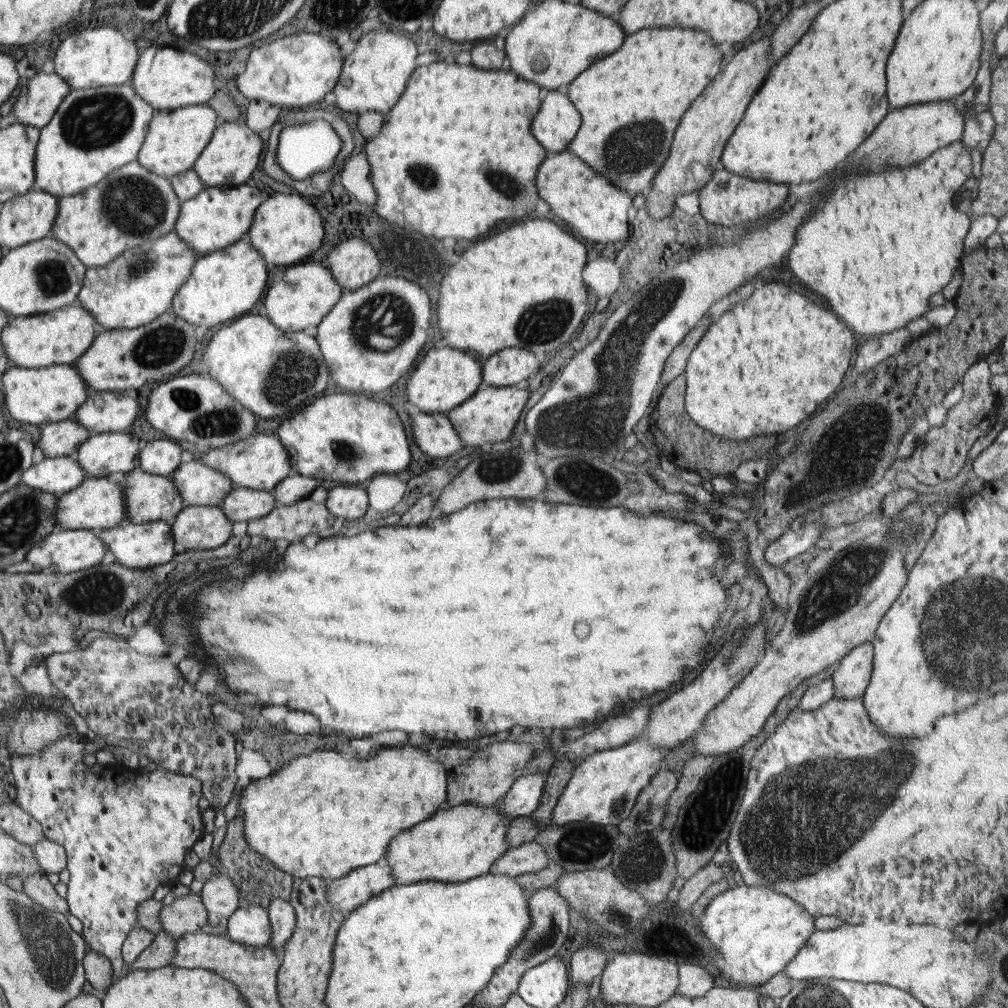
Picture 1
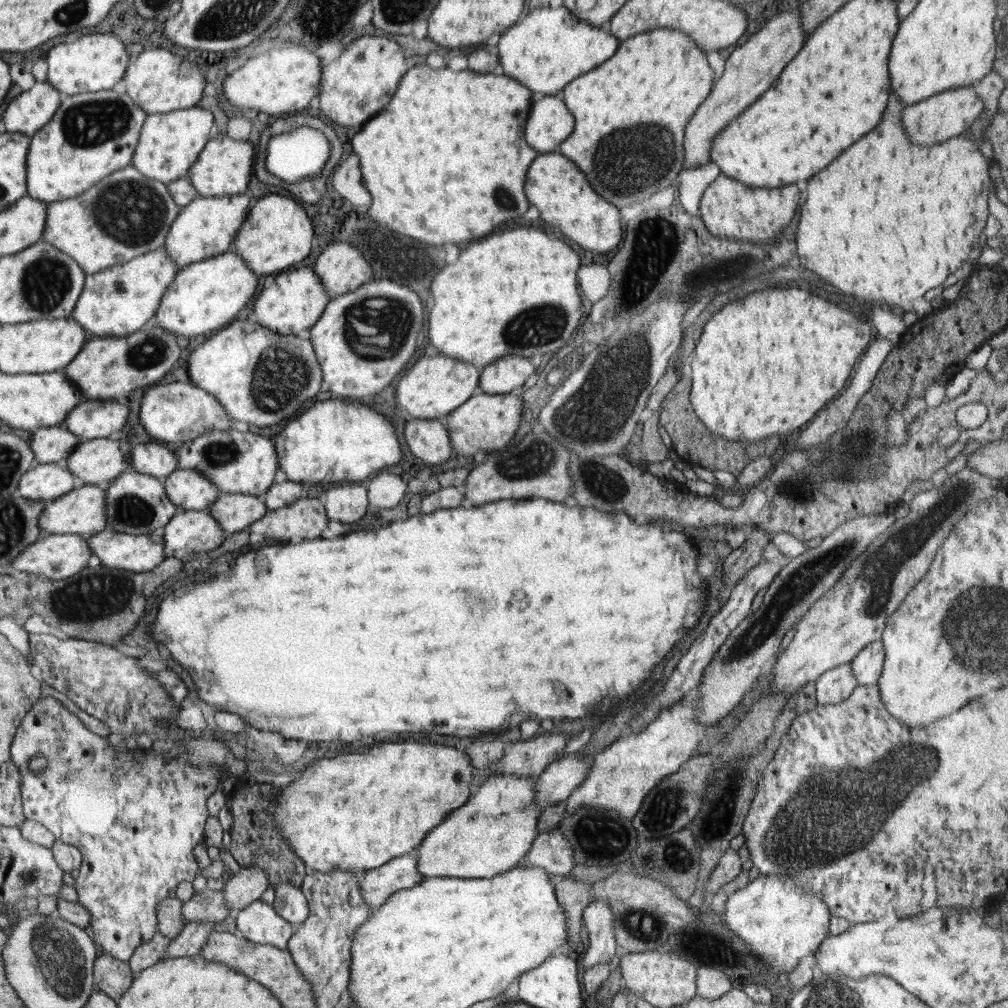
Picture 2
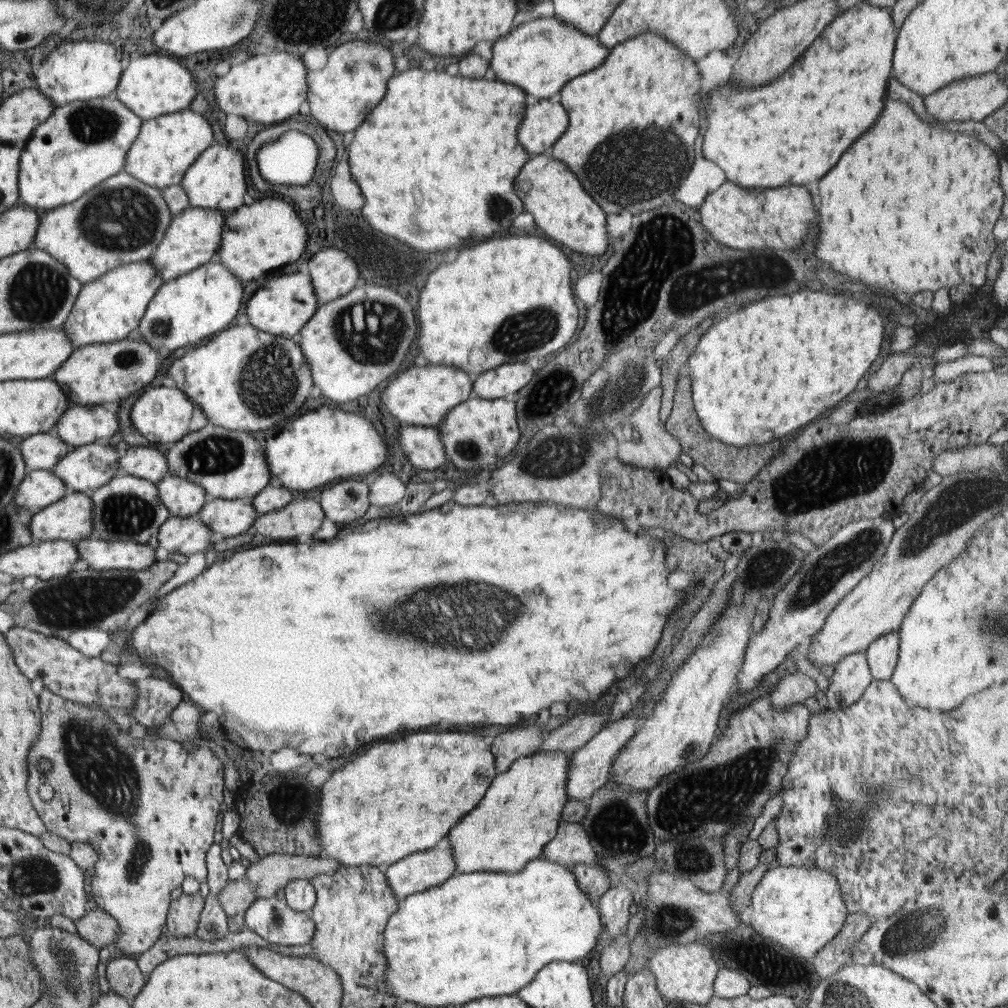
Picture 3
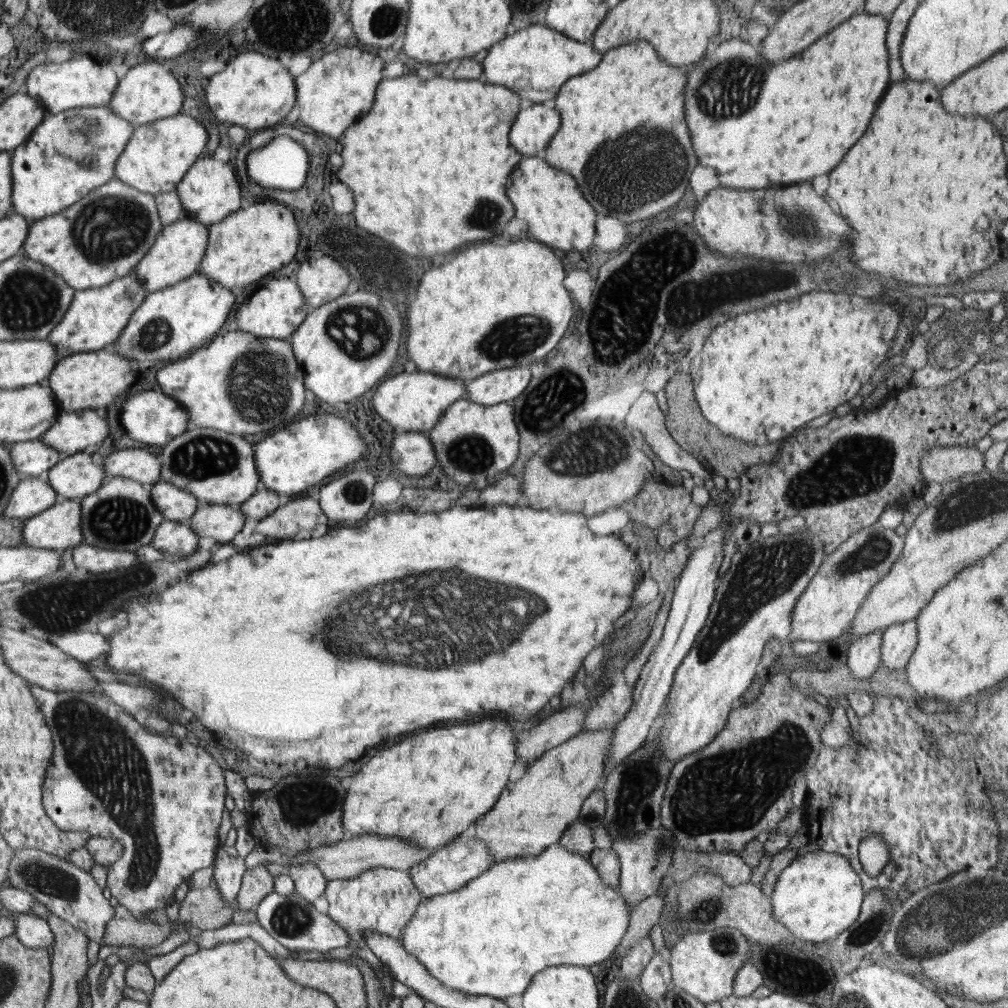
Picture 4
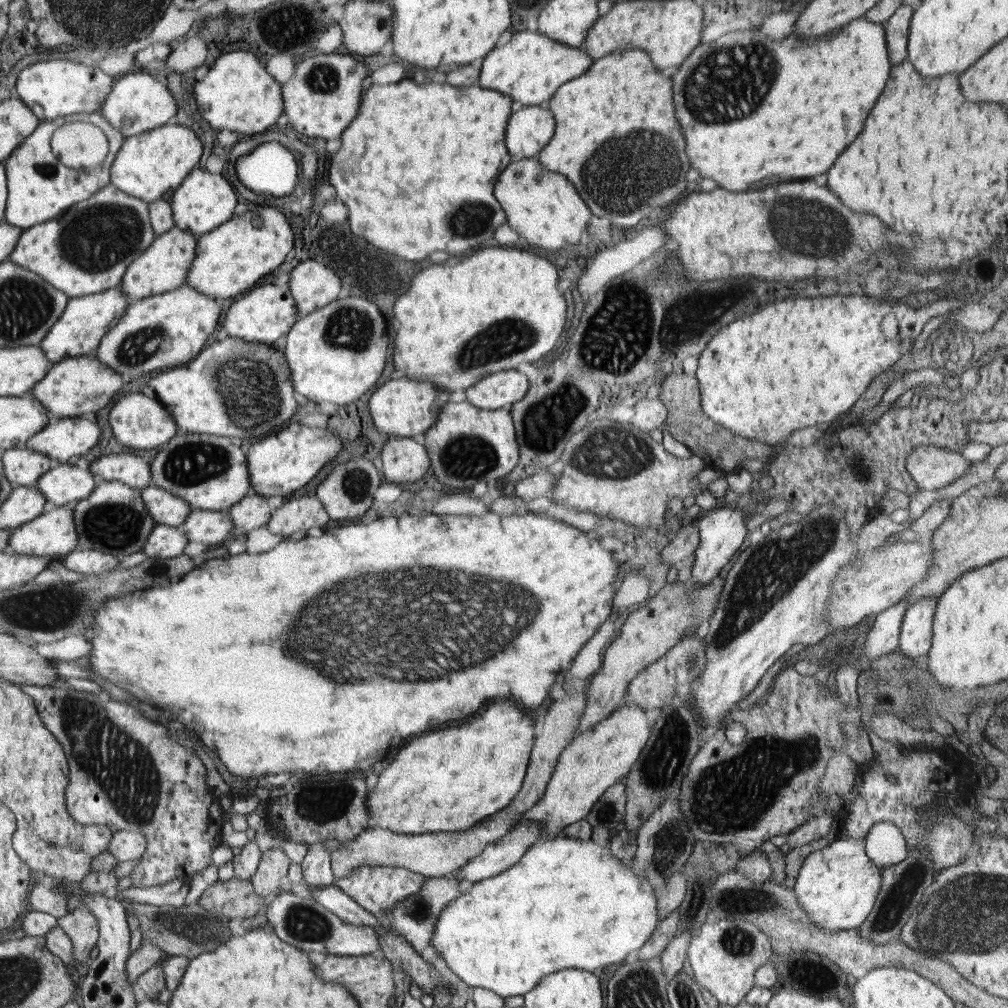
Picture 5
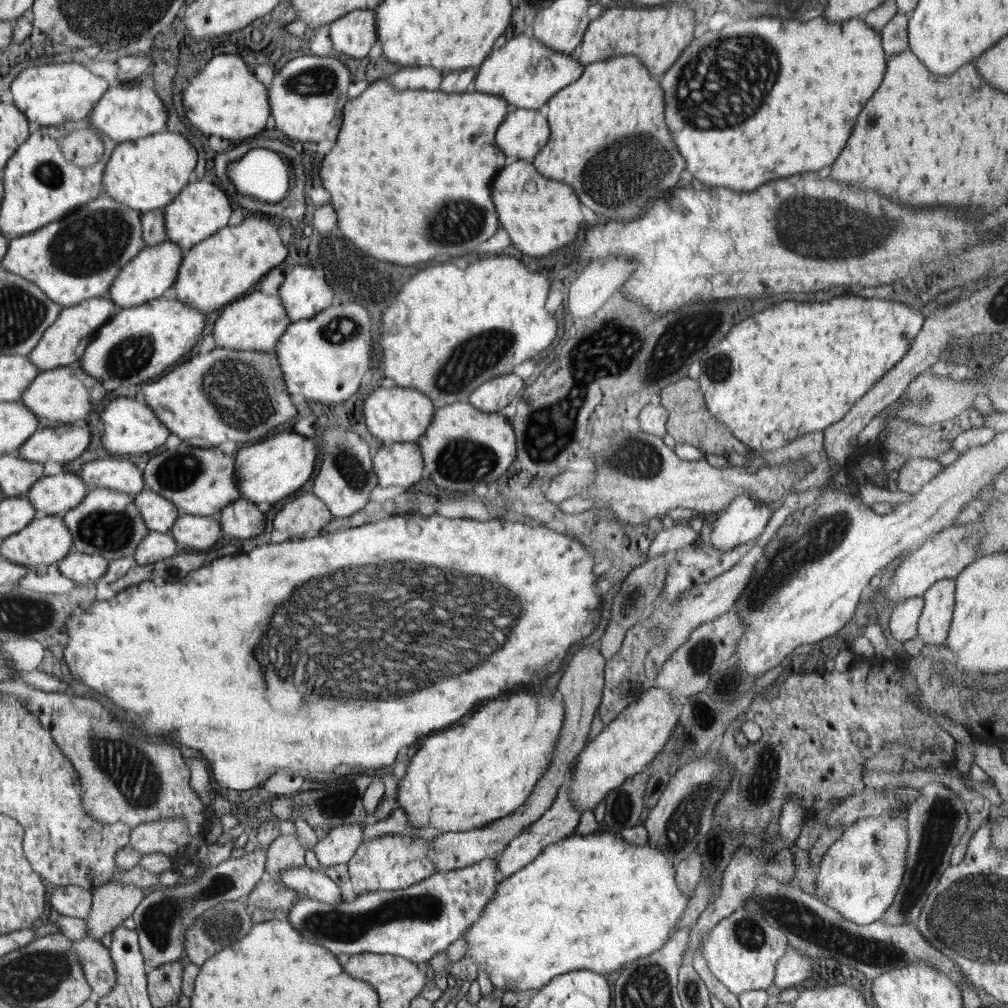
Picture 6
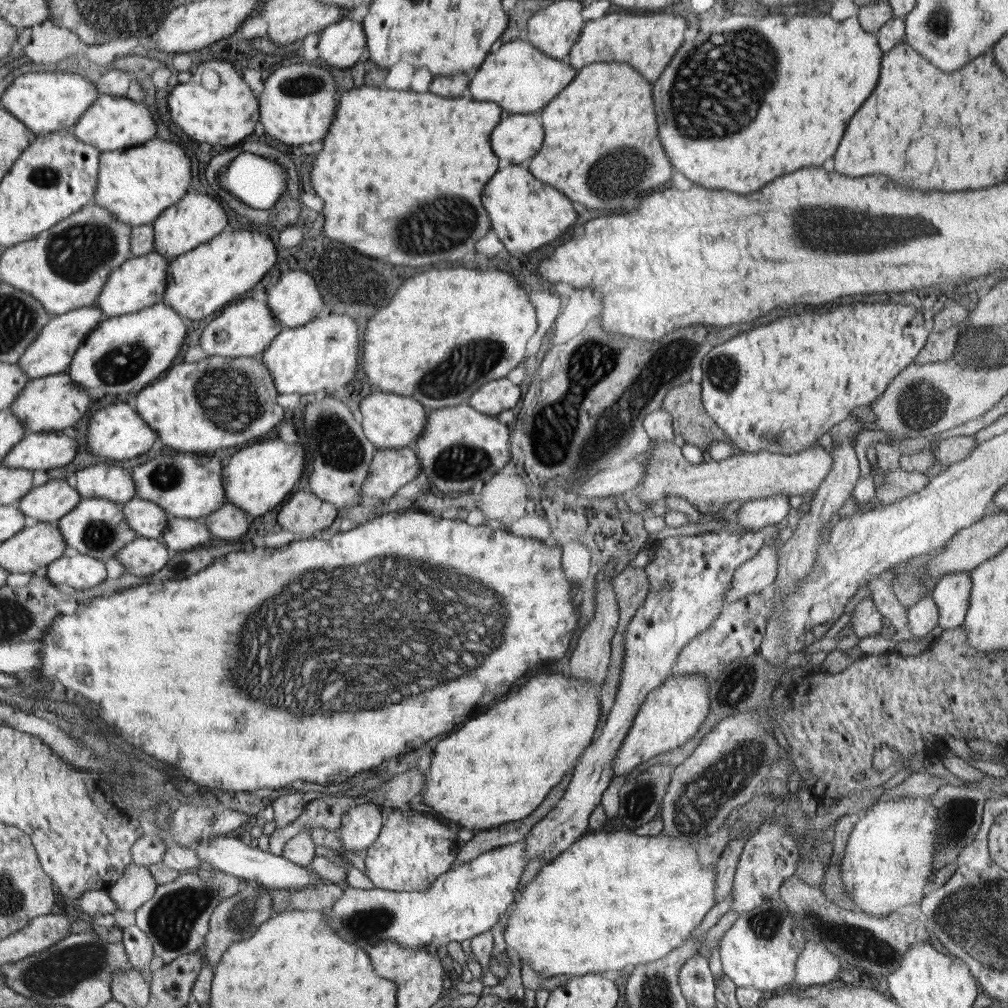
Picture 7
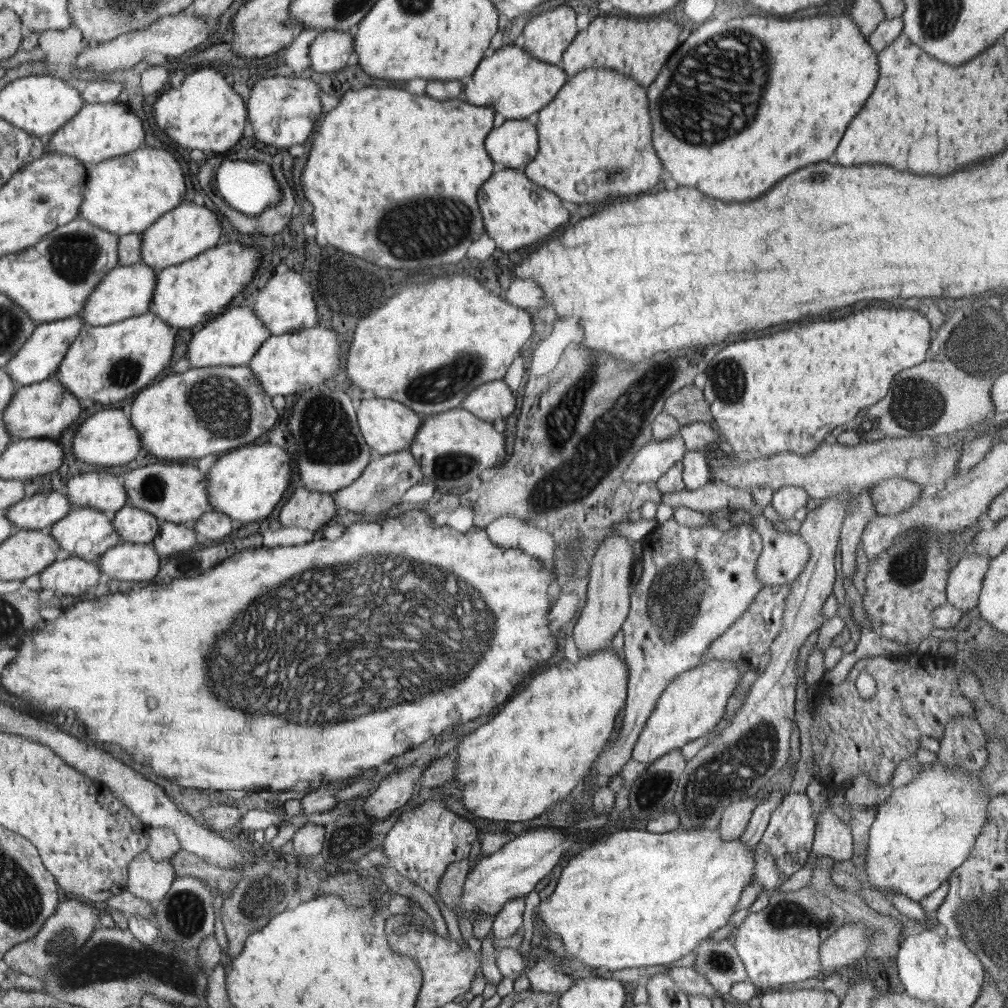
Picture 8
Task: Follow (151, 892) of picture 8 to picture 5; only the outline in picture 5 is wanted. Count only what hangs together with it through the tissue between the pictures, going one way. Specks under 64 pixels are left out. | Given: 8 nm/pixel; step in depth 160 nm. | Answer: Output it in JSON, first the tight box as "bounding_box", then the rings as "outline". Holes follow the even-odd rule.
{"bounding_box":[58,905,99,965],"outline":[[[86,905],[58,919],[58,927],[71,938],[74,960],[79,965],[90,960],[90,953],[99,939],[99,920]]]}

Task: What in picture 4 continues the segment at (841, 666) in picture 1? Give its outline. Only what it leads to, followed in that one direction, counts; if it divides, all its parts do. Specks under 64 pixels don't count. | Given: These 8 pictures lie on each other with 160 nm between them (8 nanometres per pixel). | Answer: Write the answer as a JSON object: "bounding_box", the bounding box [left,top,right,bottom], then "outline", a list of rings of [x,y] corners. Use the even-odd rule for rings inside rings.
{"bounding_box":[881,620,918,672],"outline":[[[917,620],[893,624],[884,630],[881,664],[894,672],[905,670],[918,644]]]}

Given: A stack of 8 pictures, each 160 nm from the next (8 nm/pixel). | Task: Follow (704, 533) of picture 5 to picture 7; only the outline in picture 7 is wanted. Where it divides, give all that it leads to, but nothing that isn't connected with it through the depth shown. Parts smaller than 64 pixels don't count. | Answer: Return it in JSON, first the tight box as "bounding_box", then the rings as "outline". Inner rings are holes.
{"bounding_box":[734,494,790,532],"outline":[[[777,494],[763,499],[745,501],[734,520],[744,530],[756,532],[765,526],[777,525],[790,512],[789,495]]]}

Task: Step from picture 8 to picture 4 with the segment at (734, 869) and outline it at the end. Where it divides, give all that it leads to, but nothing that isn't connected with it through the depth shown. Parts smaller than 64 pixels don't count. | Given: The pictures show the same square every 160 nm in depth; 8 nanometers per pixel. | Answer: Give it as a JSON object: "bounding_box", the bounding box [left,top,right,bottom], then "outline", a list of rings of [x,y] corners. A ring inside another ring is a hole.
{"bounding_box":[402,843,631,1000],"outline":[[[554,843],[538,853],[538,856],[518,857],[495,862],[478,878],[470,880],[454,892],[438,893],[431,897],[422,898],[417,911],[407,924],[408,928],[404,933],[402,942],[406,954],[416,956],[418,961],[428,969],[428,972],[442,984],[467,995],[486,995],[505,1000],[508,996],[522,995],[530,986],[534,975],[542,972],[545,968],[560,965],[590,967],[592,964],[598,964],[602,960],[608,960],[612,955],[616,955],[616,949],[629,929],[631,911],[626,899],[619,893],[618,887],[612,888],[603,883],[597,868],[592,864],[590,855],[570,853],[560,843]]]}

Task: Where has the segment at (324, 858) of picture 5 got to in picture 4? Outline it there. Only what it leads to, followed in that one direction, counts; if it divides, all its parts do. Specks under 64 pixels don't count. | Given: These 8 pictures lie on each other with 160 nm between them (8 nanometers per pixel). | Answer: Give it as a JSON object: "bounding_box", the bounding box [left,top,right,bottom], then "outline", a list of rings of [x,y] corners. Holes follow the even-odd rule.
{"bounding_box":[267,862,327,903],"outline":[[[267,862],[268,871],[276,876],[286,874],[294,881],[295,892],[308,902],[313,903],[321,897],[326,890],[327,878],[314,863],[302,863],[301,865],[283,865]]]}

